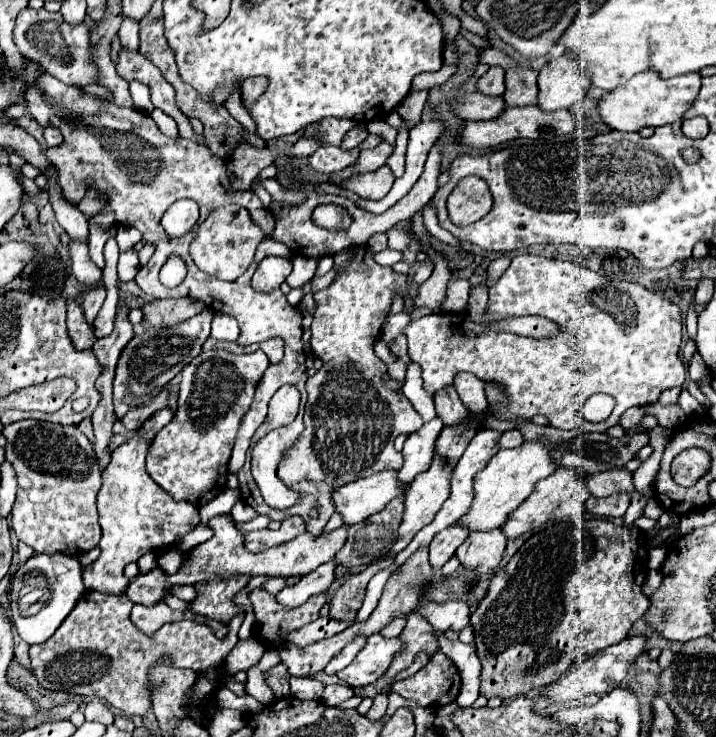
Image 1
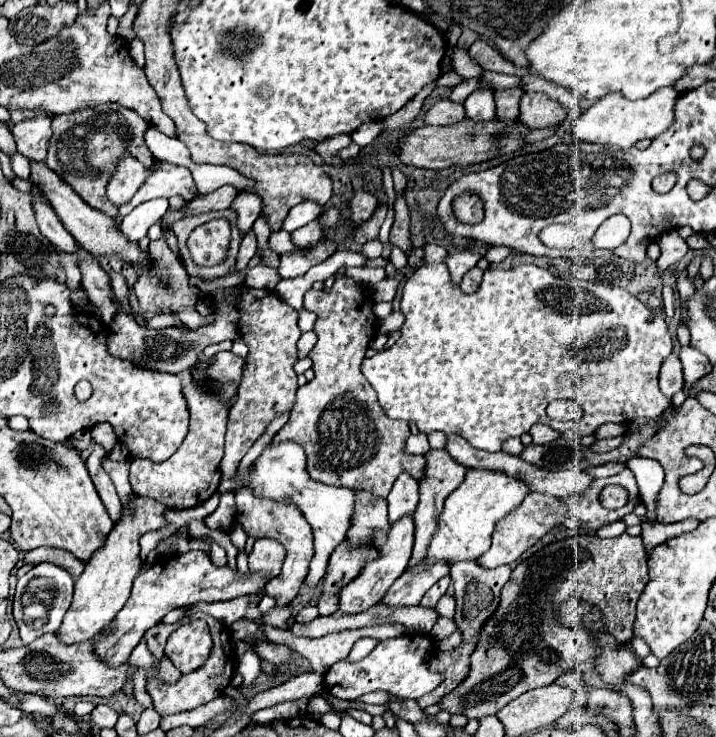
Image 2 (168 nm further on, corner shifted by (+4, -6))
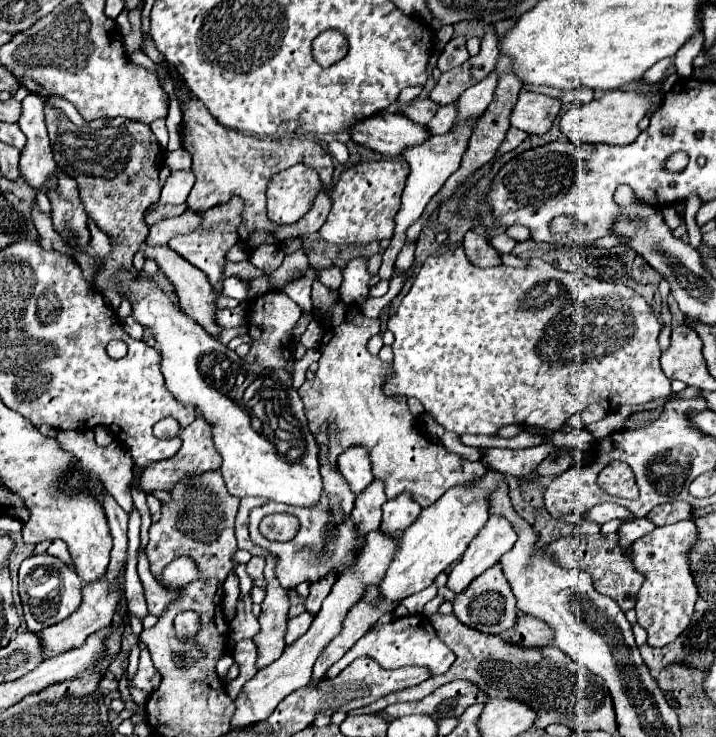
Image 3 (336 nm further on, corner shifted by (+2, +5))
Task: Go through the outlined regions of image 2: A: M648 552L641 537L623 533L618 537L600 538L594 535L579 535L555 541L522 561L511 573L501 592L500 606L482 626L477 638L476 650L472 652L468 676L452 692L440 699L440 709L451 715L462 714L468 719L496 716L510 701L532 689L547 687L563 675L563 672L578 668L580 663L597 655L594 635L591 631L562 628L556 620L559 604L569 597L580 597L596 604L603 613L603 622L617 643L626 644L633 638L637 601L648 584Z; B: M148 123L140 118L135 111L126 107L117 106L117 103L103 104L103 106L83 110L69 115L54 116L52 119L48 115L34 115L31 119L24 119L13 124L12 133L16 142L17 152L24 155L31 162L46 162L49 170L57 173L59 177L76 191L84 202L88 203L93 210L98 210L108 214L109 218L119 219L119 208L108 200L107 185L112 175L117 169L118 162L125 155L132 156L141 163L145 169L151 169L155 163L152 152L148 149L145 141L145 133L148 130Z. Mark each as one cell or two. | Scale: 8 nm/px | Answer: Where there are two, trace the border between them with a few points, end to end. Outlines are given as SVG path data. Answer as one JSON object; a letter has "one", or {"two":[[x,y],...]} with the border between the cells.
{"A":"one","B":{"two":[[51,119],[50,138],[45,161]]}}

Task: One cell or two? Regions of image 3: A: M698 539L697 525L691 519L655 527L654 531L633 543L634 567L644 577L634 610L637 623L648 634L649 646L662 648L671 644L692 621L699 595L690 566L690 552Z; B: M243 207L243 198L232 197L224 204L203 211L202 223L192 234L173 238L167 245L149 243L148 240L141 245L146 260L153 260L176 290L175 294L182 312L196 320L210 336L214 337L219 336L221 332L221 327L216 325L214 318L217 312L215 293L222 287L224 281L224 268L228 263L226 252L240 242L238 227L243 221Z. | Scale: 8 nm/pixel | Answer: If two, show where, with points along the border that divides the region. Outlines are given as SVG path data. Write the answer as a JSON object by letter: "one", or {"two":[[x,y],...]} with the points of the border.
{"A":"one","B":{"two":[[166,246],[171,247],[197,267],[209,282],[217,288]]}}

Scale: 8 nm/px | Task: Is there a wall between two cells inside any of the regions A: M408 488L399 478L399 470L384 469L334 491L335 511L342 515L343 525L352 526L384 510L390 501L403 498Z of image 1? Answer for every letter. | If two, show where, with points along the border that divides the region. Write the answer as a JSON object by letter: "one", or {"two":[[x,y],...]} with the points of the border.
{"A":"one"}

